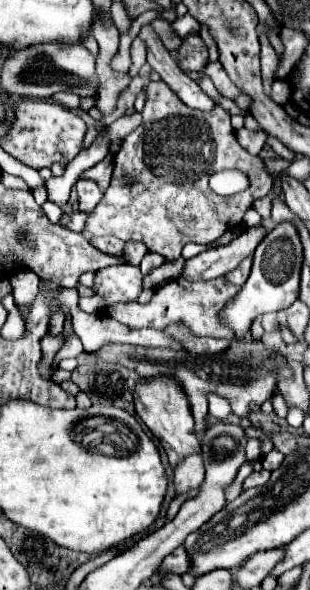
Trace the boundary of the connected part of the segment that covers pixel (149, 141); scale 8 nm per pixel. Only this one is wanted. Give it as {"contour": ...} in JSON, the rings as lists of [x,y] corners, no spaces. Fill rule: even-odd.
{"contour":[[[163,81],[151,83],[147,87],[147,103],[141,111],[143,119],[141,125],[129,133],[123,139],[121,149],[117,151],[113,159],[113,175],[105,197],[101,203],[93,209],[91,217],[87,219],[85,233],[87,235],[113,235],[121,241],[139,241],[147,245],[149,251],[163,255],[165,259],[179,259],[181,249],[187,243],[211,243],[219,239],[223,233],[235,229],[241,225],[245,211],[251,207],[255,199],[261,199],[269,193],[273,185],[273,177],[265,168],[263,160],[259,156],[252,156],[239,147],[235,139],[235,131],[231,127],[229,115],[223,107],[215,107],[213,113],[203,113],[189,109]],[[249,165],[249,174],[253,175],[253,189],[247,189],[243,193],[223,197],[217,195],[209,187],[209,175],[221,169],[247,169]],[[127,177],[131,183],[123,183],[121,179]]]}

